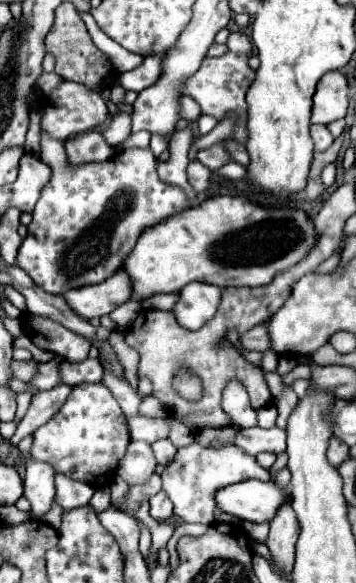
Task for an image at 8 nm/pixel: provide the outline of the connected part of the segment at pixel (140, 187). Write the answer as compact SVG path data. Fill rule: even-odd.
M41 134L41 160L51 166L53 176L51 182L43 188L43 194L33 210L29 232L17 254L17 264L33 278L37 286L51 294L61 294L71 288L107 280L123 266L143 230L163 222L171 214L179 214L189 208L189 198L179 186L171 186L159 180L155 168L157 160L151 150L131 148L117 152L117 156L109 158L107 162L71 166L67 162L65 144L49 138L47 134Z

